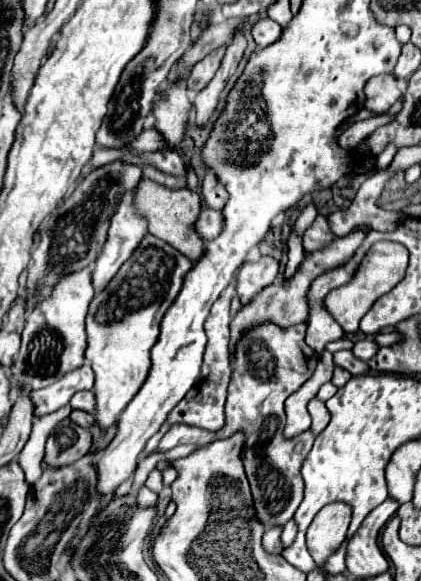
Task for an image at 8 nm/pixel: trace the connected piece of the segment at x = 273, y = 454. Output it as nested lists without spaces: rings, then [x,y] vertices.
[[[263,323],[261,327],[251,329],[233,355],[233,375],[229,383],[229,393],[225,402],[225,423],[223,429],[209,432],[189,425],[173,425],[159,443],[159,451],[173,449],[177,445],[193,443],[207,445],[219,439],[227,438],[237,431],[245,435],[243,465],[247,479],[251,483],[255,513],[265,527],[285,525],[297,511],[303,499],[303,479],[301,463],[307,459],[315,435],[305,431],[293,439],[283,435],[285,429],[285,399],[297,391],[315,371],[317,353],[305,343],[307,325],[293,325],[281,329],[273,323]]]

